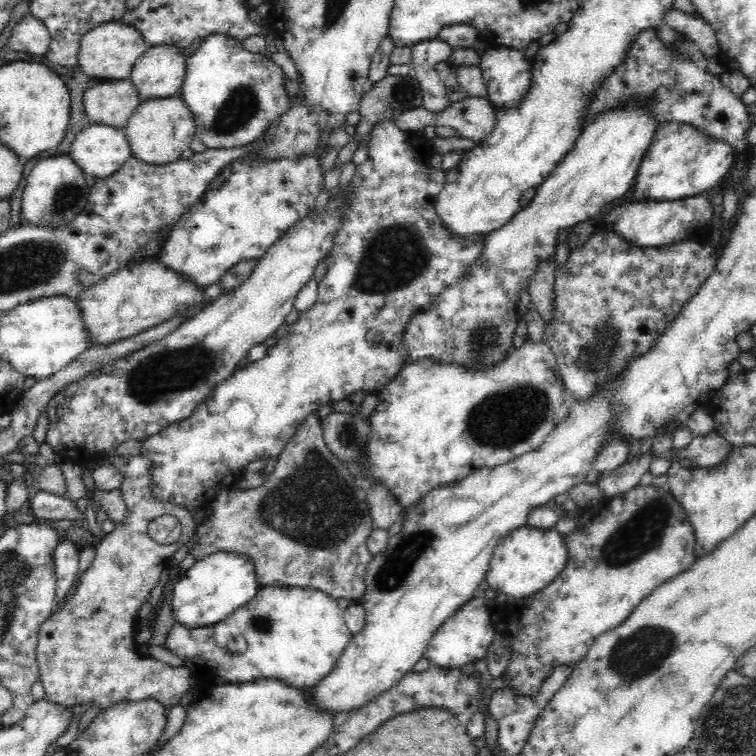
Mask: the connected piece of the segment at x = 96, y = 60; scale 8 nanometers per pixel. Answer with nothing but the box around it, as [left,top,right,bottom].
[78,22,148,81]

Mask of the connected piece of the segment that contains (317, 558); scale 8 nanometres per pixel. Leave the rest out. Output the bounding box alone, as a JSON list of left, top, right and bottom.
[186,413,373,603]

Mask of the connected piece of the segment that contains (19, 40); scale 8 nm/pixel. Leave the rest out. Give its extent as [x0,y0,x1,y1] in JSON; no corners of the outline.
[7,12,50,55]

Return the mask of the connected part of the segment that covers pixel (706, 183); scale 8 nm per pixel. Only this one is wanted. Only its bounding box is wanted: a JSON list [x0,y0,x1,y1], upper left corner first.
[634,121,735,201]

